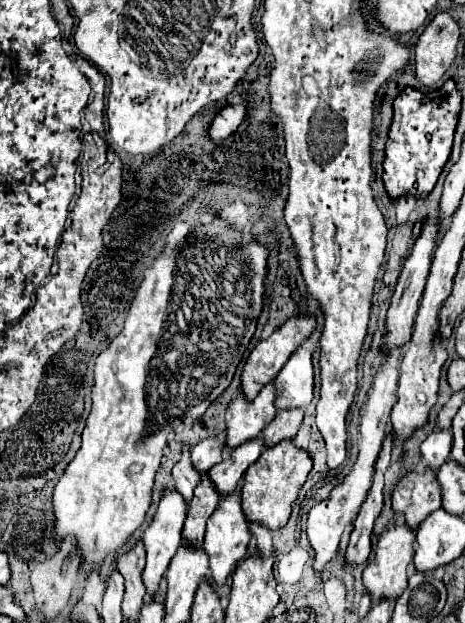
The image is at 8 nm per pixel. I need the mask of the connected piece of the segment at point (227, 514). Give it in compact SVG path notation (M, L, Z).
M239 493L229 495L225 499L221 499L221 503L217 505L217 509L213 511L213 515L207 521L207 531L205 531L205 553L209 557L209 569L211 569L211 577L215 581L215 585L223 587L227 577L231 575L231 571L235 571L237 563L245 557L247 553L247 545L251 539L251 531L249 531L249 523L241 511L241 497Z

